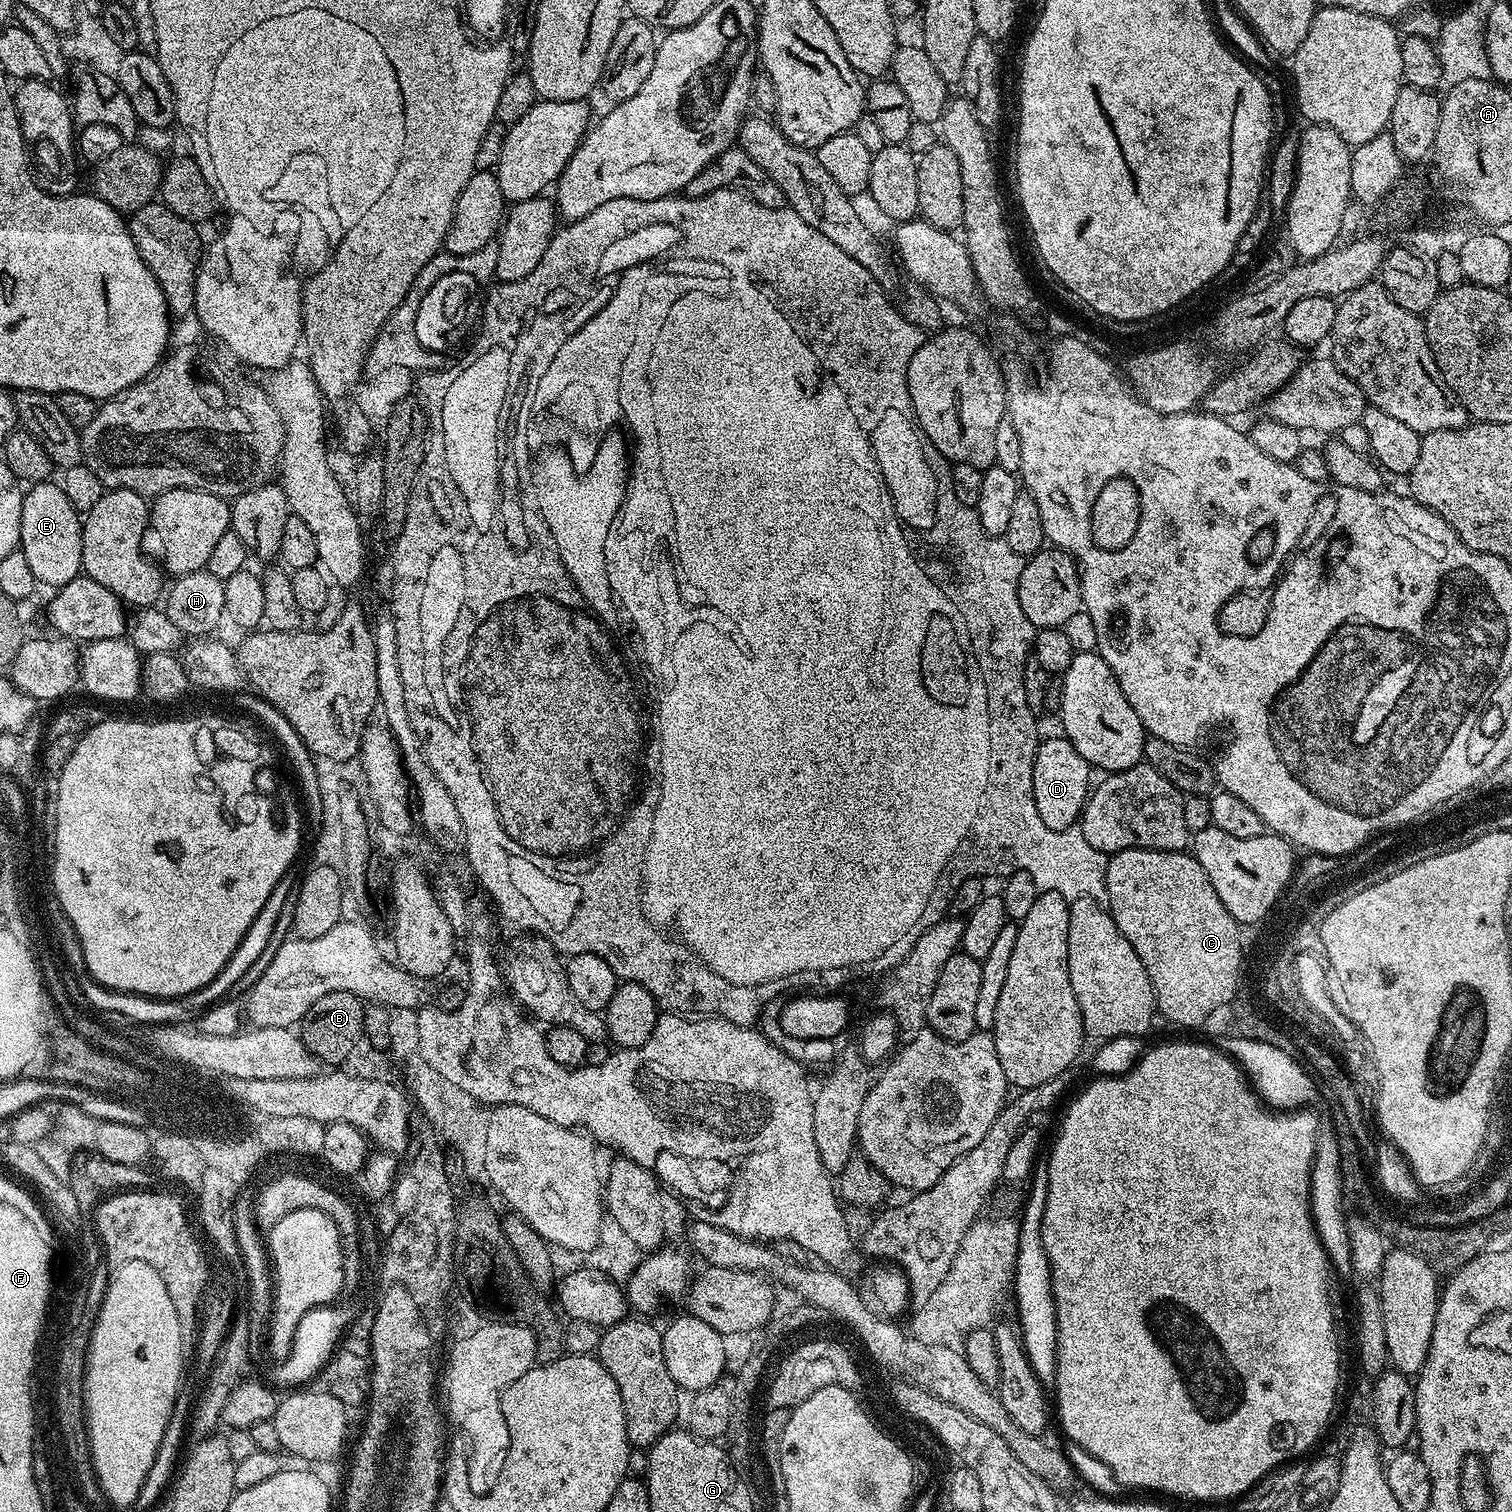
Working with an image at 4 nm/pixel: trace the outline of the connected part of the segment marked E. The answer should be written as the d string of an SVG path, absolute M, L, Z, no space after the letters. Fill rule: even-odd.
M59 483L33 484L24 492L18 548L26 554L34 569L34 578L41 585L49 584L52 590L63 588L81 575L82 516L70 506L70 498L62 494Z

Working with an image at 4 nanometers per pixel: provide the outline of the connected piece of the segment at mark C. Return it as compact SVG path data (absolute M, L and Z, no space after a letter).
M1131 848L1121 852L1113 852L1108 856L1108 869L1106 870L1106 890L1108 898L1106 907L1111 912L1118 930L1134 946L1138 958L1142 958L1142 966L1146 966L1146 974L1150 974L1152 989L1156 995L1156 1007L1161 1017L1165 1016L1172 1024L1177 1024L1186 1030L1196 1030L1196 1021L1203 1020L1212 1008L1220 1004L1220 997L1230 996L1232 987L1236 981L1237 965L1239 963L1239 944L1237 943L1236 925L1233 924L1234 918L1226 906L1222 906L1222 898L1218 898L1218 890L1210 886L1210 878L1206 878L1206 870L1196 861L1195 856L1187 851L1182 852L1159 852L1149 848Z

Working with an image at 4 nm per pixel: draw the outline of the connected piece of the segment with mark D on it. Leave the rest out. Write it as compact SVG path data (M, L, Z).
M1057 734L1037 743L1034 758L1034 806L1038 806L1038 814L1050 831L1064 834L1067 828L1077 827L1090 795L1092 775L1093 769L1086 758L1082 758L1082 754L1078 754L1078 750L1074 750L1074 746L1063 735Z

